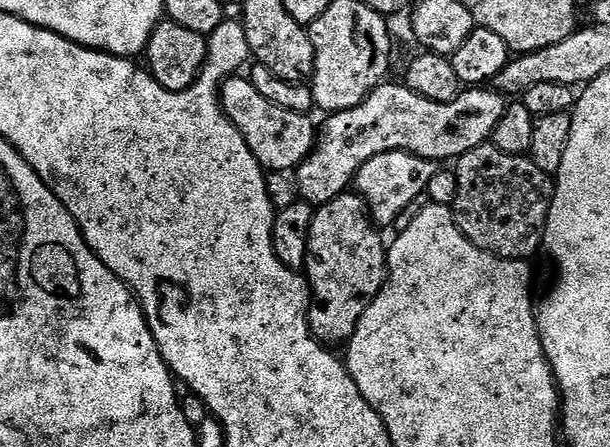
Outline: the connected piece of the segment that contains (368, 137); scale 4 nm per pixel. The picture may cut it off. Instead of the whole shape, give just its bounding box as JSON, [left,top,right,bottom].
[296,82,507,205]

